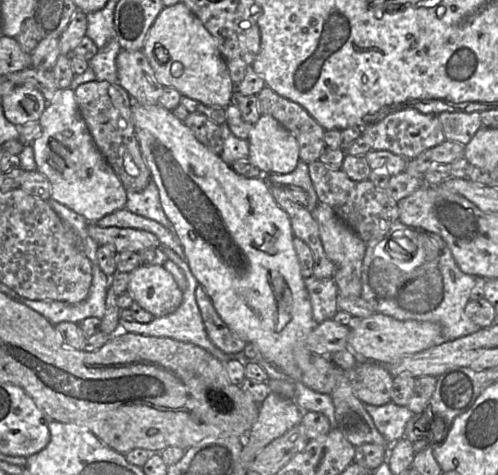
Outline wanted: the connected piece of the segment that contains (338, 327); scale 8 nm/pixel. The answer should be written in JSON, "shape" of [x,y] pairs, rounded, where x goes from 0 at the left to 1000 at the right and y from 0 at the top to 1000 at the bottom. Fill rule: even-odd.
{"shape":[[[667,672],[635,682],[614,714],[614,731],[629,745],[663,749],[699,731],[703,686]]]}

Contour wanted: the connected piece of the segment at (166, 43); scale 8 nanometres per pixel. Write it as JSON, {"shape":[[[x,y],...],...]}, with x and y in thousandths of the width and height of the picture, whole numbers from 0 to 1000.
{"shape":[[[365,2],[327,15],[295,69],[285,105],[311,164],[329,183],[347,183],[363,200],[416,223],[454,227],[462,219],[474,181],[462,164],[438,88]]]}

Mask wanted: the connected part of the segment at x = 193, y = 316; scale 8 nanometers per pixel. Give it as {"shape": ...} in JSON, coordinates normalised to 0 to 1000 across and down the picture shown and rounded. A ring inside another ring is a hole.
{"shape":[[[319,516],[319,520],[333,535],[337,545],[347,549],[367,571],[373,583],[376,604],[371,613],[367,613],[365,638],[347,659],[325,667],[309,667],[307,674],[299,680],[279,680],[275,676],[257,678],[241,669],[241,695],[307,709],[335,709],[355,718],[384,722],[412,735],[448,766],[454,766],[466,756],[486,760],[492,768],[500,764],[502,760],[488,747],[488,741],[470,747],[458,747],[446,741],[424,720],[412,695],[408,672],[394,636],[392,615],[396,602],[400,600],[396,587],[386,577],[376,549],[363,545],[345,524],[337,522],[335,518]]]}

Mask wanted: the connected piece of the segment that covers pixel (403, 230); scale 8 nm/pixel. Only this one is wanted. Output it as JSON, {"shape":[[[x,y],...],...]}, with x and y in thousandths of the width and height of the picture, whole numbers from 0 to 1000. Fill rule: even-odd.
{"shape":[[[797,463],[771,495],[735,509],[725,571],[725,627],[743,638],[753,657],[797,674],[876,678],[886,686],[894,718],[906,718],[966,693],[934,661],[956,583],[964,581],[926,571],[898,512],[882,495]],[[799,499],[819,501],[837,522],[821,549],[791,545],[775,526],[779,509]]]}

